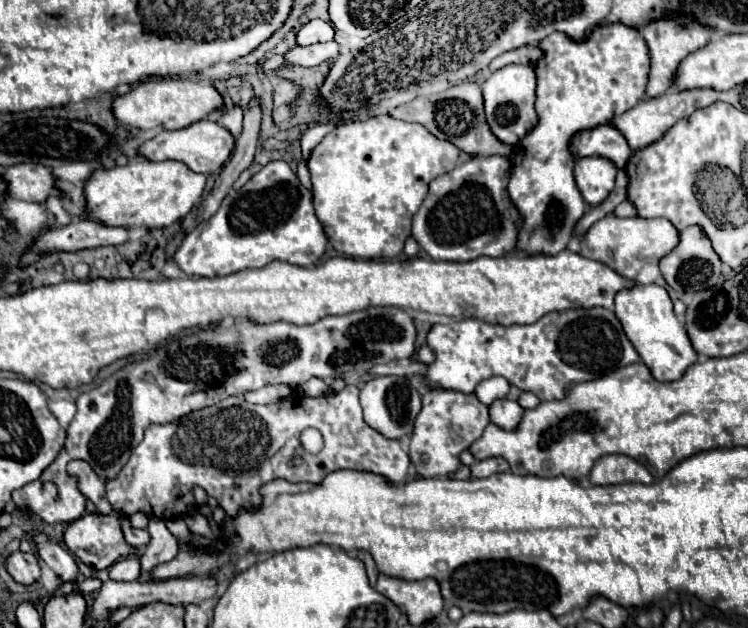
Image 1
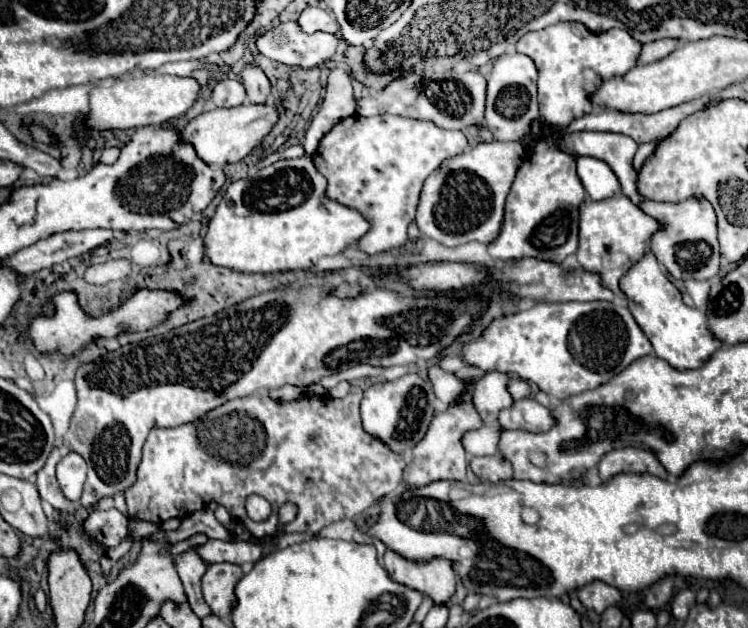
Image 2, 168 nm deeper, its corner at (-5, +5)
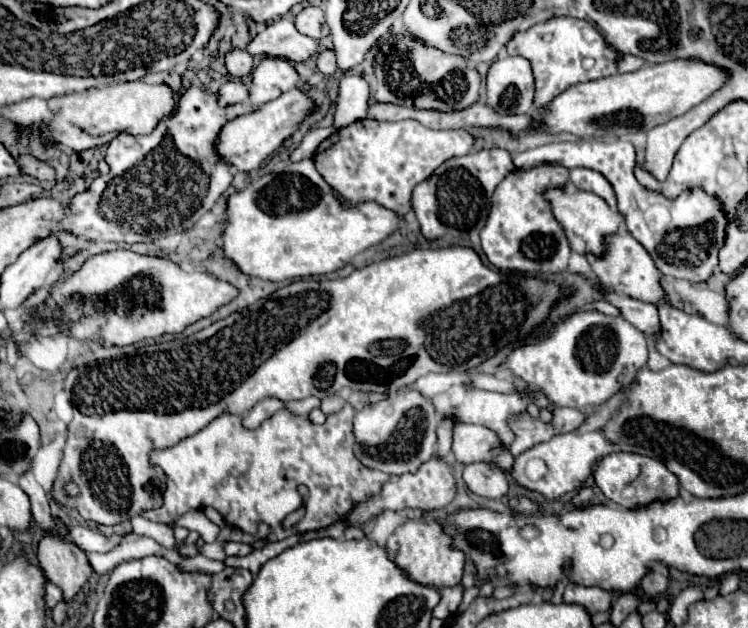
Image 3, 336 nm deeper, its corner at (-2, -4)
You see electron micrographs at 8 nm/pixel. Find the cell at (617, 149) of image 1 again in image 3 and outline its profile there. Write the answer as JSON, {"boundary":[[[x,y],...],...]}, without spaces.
{"boundary":[[[566,140],[566,142],[550,142],[544,146],[536,146],[524,150],[514,156],[516,168],[528,170],[540,164],[560,164],[564,168],[590,168],[600,172],[614,188],[618,198],[618,210],[626,218],[628,232],[648,250],[656,268],[672,278],[682,278],[688,282],[706,282],[716,264],[718,250],[724,242],[726,232],[726,216],[722,214],[718,202],[710,198],[704,190],[688,190],[676,200],[662,198],[650,190],[642,190],[634,178],[636,152],[634,146],[626,140],[614,142],[598,142],[598,140]]]}

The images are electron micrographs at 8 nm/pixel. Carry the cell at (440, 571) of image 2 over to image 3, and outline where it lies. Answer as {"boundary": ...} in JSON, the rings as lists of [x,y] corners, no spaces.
{"boundary":[[[406,522],[402,524],[386,544],[388,558],[416,584],[432,586],[432,588],[446,588],[458,586],[462,580],[464,568],[464,554],[450,548],[450,538],[442,534],[438,522]]]}

